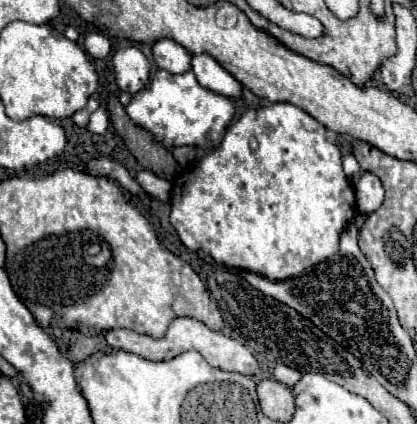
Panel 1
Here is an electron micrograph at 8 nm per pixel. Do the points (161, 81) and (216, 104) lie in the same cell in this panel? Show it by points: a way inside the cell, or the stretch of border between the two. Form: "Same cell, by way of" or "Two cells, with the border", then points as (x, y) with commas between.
Same cell, by way of (196, 112), (208, 116)

